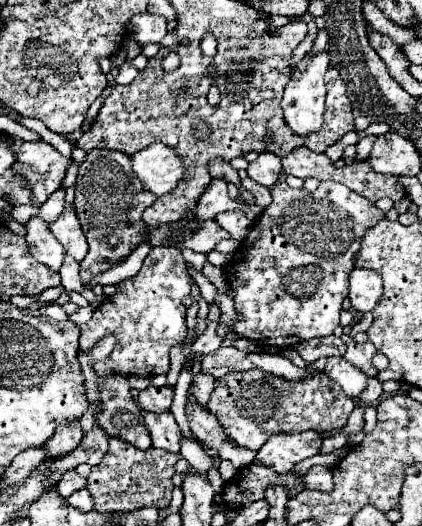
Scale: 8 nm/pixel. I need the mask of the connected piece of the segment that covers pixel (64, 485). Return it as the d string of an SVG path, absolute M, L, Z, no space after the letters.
M76 470L66 472L66 474L62 476L62 480L58 482L58 492L60 492L60 496L64 496L64 498L68 498L72 492L78 492L78 490L82 490L82 488L86 488L86 478L80 476Z

